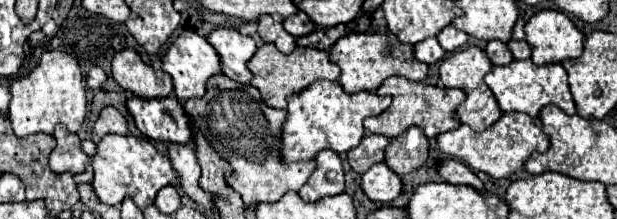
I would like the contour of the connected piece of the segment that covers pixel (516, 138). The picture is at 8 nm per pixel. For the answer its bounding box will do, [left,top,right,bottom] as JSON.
[437,112,551,178]

